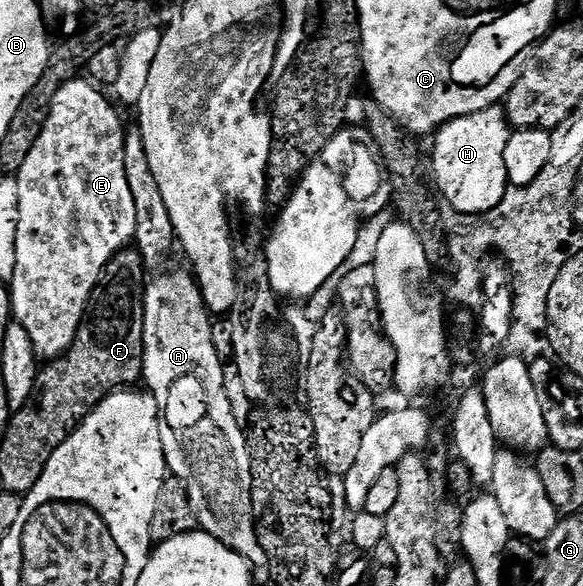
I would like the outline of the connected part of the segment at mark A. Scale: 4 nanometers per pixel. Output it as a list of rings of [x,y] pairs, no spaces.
[[[166,268],[164,271],[166,273],[161,273],[158,277],[150,276],[148,278],[147,284],[145,286],[145,298],[143,299],[143,315],[145,318],[143,319],[143,347],[145,348],[145,358],[143,359],[143,381],[144,384],[153,385],[156,381],[177,381],[173,386],[170,387],[169,390],[165,393],[165,401],[163,397],[163,404],[159,409],[159,416],[161,419],[161,442],[163,443],[163,455],[165,456],[165,467],[166,470],[176,480],[180,481],[182,485],[184,485],[185,490],[187,491],[187,495],[189,496],[189,502],[191,503],[191,507],[193,508],[193,514],[197,517],[197,524],[199,526],[200,532],[209,533],[215,539],[219,539],[219,543],[223,543],[227,547],[231,547],[231,551],[235,551],[239,556],[244,557],[246,561],[249,562],[250,566],[258,567],[257,565],[264,566],[266,564],[265,552],[263,551],[263,547],[259,547],[259,539],[257,538],[257,524],[253,521],[253,472],[251,471],[251,455],[249,454],[249,443],[247,440],[246,430],[243,428],[241,430],[241,425],[237,422],[237,413],[233,410],[233,401],[229,398],[229,393],[225,390],[225,369],[221,366],[221,357],[217,354],[217,345],[213,342],[213,325],[209,320],[211,320],[211,314],[208,309],[205,308],[205,300],[203,299],[203,295],[201,294],[201,289],[197,285],[197,279],[193,276],[192,272],[188,268],[185,269],[169,269]]]

